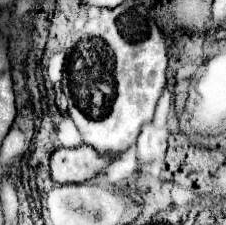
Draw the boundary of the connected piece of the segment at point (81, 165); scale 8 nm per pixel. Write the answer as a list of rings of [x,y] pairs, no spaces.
[[[79,146],[79,148],[59,148],[51,154],[51,180],[59,184],[71,184],[71,182],[85,182],[99,172],[105,170],[105,166],[113,158],[101,156],[91,146]]]

